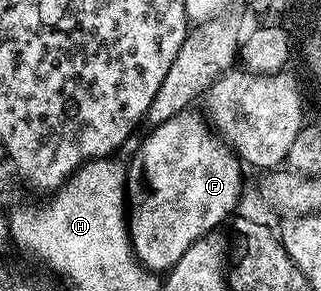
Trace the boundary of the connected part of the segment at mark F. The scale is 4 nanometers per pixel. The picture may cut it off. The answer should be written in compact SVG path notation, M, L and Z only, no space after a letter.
M195 111L178 113L173 115L173 119L154 126L151 134L140 143L139 150L132 155L131 165L129 161L125 169L131 249L136 261L156 275L166 274L175 266L177 259L189 251L194 241L204 240L210 229L217 228L227 216L230 218L236 212L235 204L243 189L240 158L232 152L224 138L213 132L212 126L199 113L191 112Z

